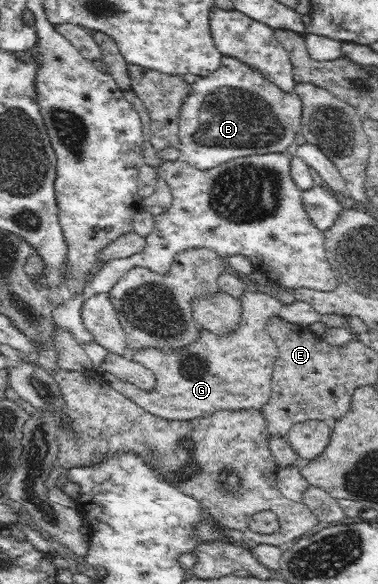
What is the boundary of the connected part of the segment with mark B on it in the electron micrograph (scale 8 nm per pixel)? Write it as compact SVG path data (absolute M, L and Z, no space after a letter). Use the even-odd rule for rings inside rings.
M223 56L220 69L207 77L199 76L191 85L191 91L185 98L179 115L179 141L177 147L184 162L209 171L227 163L231 159L247 155L269 155L272 152L285 154L291 145L295 145L295 136L300 133L302 125L302 101L294 92L283 91L266 79L262 73L251 69L239 59Z

